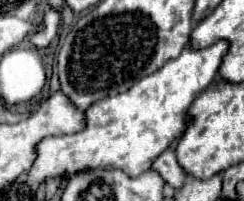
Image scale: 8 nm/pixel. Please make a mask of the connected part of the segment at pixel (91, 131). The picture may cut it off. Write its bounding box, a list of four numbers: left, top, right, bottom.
[26,41,228,185]

